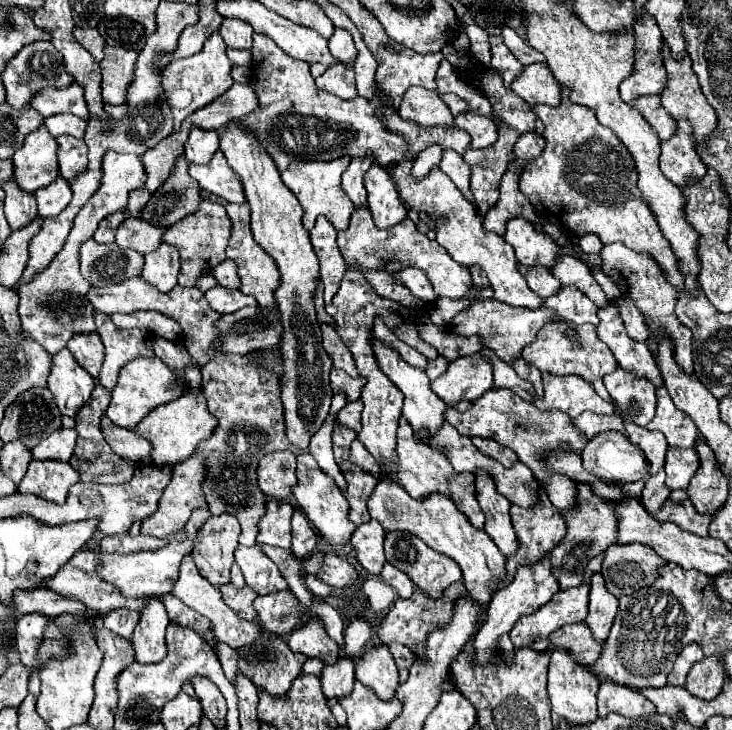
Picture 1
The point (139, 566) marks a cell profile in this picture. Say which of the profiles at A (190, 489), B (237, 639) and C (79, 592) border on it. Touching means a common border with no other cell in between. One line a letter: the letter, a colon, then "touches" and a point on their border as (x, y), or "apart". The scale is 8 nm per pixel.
A: touches (191, 514)
B: touches (178, 572)
C: touches (115, 585)

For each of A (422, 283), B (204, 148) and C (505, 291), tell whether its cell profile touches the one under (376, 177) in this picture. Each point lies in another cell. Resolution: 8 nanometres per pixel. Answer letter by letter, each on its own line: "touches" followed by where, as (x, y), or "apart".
A: apart
B: apart
C: touches (399, 193)

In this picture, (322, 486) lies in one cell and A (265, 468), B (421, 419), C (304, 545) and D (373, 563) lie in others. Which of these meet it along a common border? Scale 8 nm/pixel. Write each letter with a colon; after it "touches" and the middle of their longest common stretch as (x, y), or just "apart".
A: touches (294, 484)
B: apart
C: touches (307, 519)
D: touches (352, 534)

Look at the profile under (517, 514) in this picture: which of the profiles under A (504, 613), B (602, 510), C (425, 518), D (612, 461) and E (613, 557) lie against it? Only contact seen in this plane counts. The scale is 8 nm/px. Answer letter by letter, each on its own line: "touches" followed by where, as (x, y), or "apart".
A: touches (516, 570)
B: touches (565, 533)
C: touches (505, 574)
D: apart
E: apart

